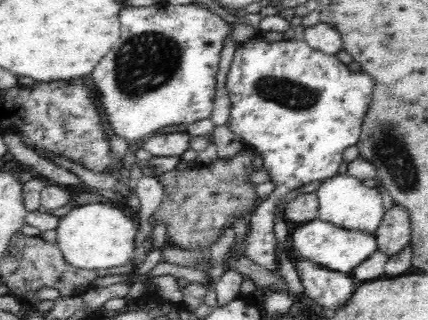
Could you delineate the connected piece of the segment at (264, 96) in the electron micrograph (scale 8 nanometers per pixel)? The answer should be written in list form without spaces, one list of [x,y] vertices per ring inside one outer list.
[[[252,37],[236,45],[225,85],[231,100],[228,128],[263,157],[263,168],[275,184],[274,191],[260,200],[250,214],[245,256],[262,268],[280,272],[280,260],[275,255],[278,244],[274,235],[275,206],[292,190],[339,174],[344,151],[356,145],[361,134],[362,120],[370,108],[374,79],[366,72],[352,72],[336,55],[315,51],[302,37],[274,42]]]

